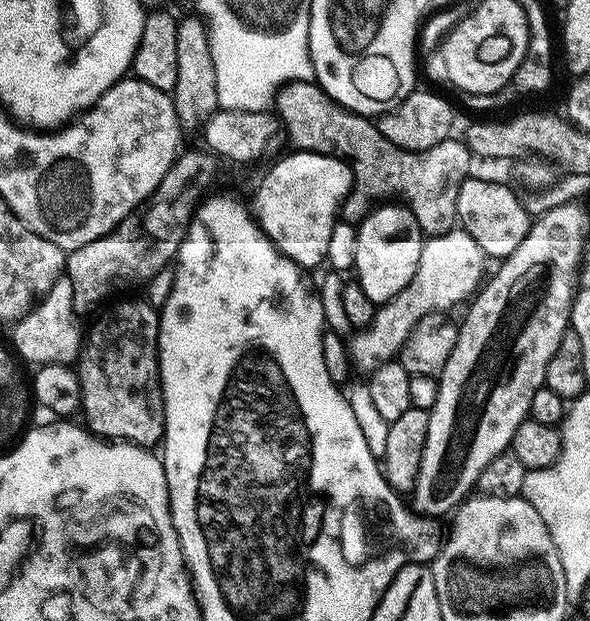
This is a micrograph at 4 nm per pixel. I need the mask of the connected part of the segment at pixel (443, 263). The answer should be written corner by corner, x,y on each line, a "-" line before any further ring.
453,230
429,235
422,246
422,258
418,258
418,270
414,274
414,278
410,278
408,285
402,290
398,290
398,294
394,294
394,298
390,298
386,303
377,307
374,318
365,328
351,333
353,336
352,341
348,344
348,356
352,359
353,366
358,371
364,372
363,374
371,374
381,368
383,364
395,361
399,357
402,346
410,338
414,326
418,326
418,322
422,322
422,318
447,313
449,311
447,308
452,308
455,304
460,303
463,305
472,300
486,276
484,260
486,260
486,254
482,250
482,246
478,246
478,242
474,242
474,238
470,238
468,232

